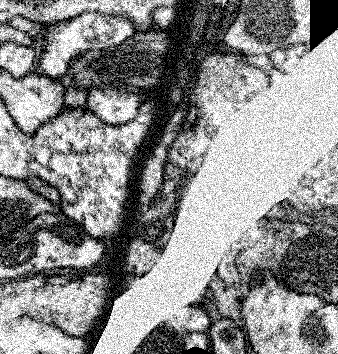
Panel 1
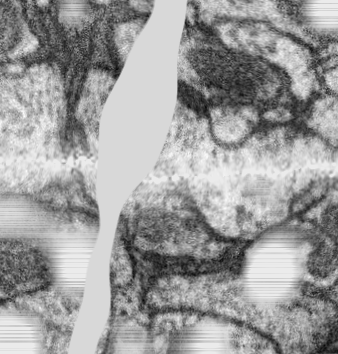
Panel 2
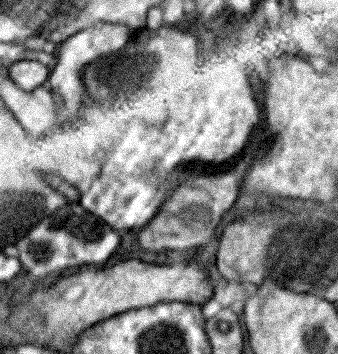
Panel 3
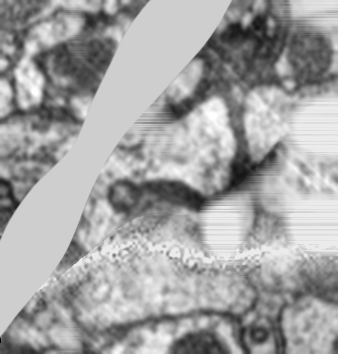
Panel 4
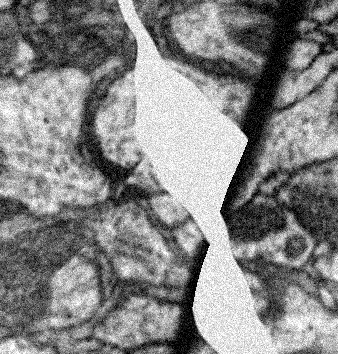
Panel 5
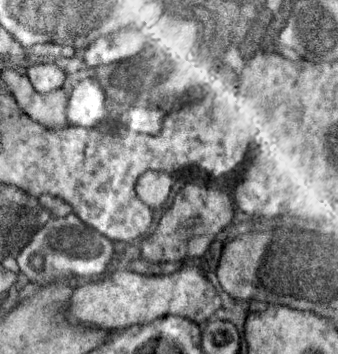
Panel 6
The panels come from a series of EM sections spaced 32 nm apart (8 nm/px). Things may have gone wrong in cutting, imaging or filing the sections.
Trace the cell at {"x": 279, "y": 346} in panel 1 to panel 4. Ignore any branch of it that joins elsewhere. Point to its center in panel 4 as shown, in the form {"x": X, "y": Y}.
{"x": 332, "y": 350}

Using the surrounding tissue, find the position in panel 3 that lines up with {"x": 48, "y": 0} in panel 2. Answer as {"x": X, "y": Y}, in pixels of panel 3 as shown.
{"x": 266, "y": 12}

